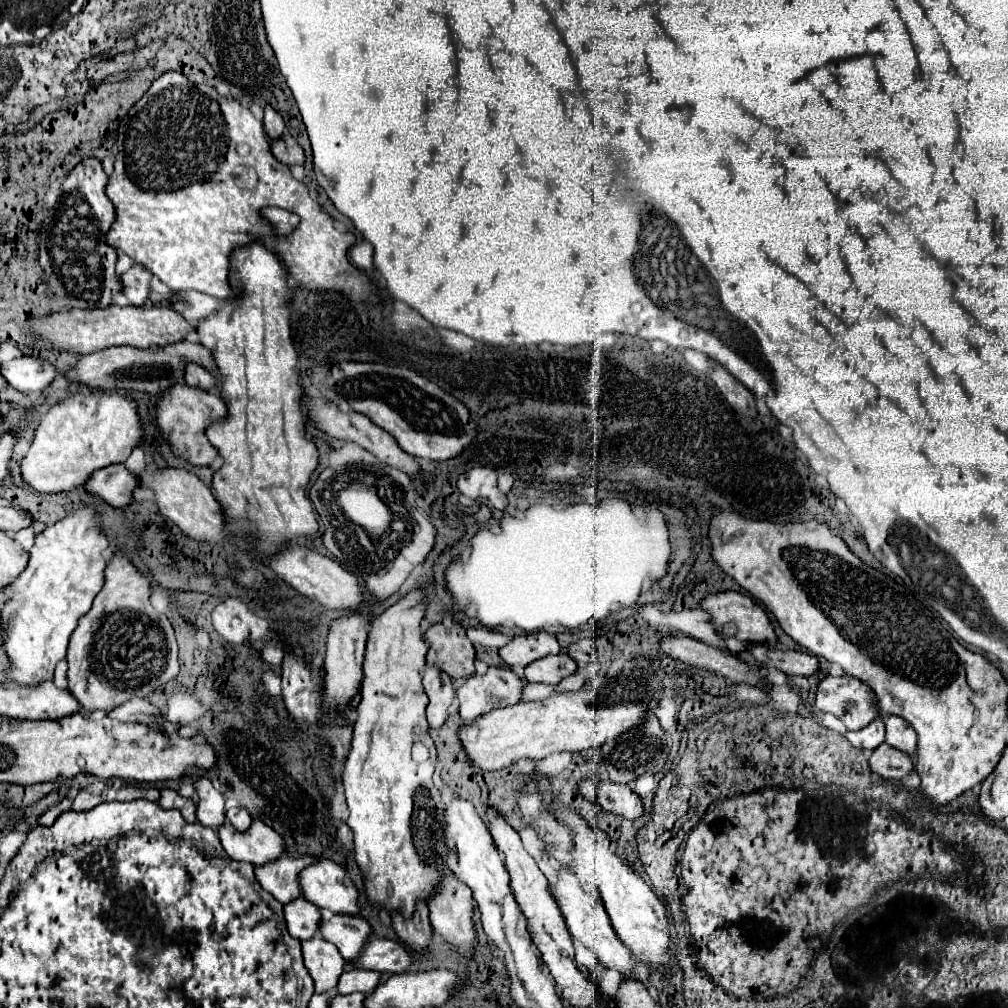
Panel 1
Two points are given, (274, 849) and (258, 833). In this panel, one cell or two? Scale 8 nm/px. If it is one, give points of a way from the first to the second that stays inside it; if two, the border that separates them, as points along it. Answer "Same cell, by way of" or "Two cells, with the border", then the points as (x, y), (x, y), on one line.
Same cell, by way of (269, 837)

